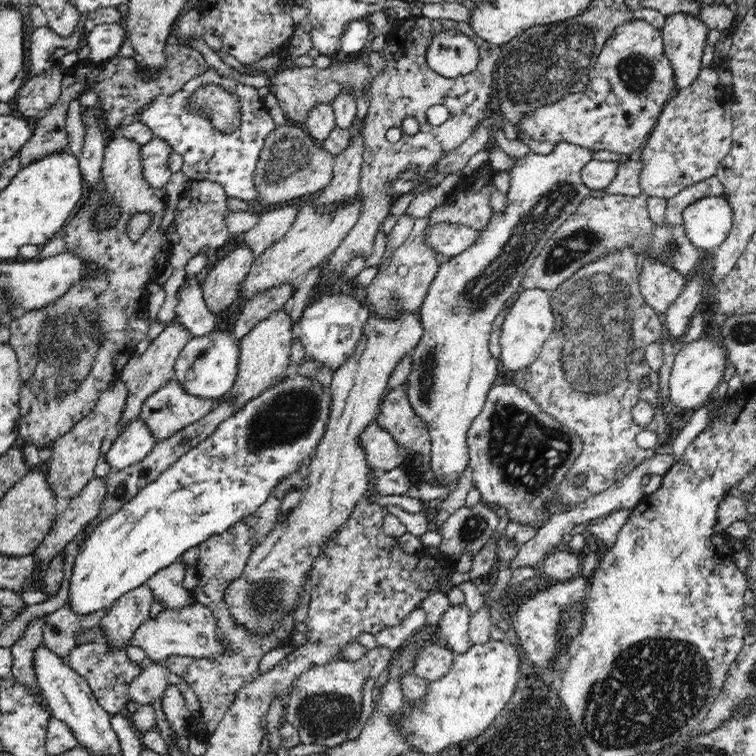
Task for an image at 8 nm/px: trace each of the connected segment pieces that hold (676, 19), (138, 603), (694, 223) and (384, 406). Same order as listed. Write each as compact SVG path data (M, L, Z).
M644 8L643 10L634 11L634 19L648 22L648 24L661 29L662 38L664 40L664 54L672 65L673 74L676 76L676 89L690 87L698 78L701 72L700 63L702 60L702 52L706 43L706 34L708 28L698 18L679 13L668 18L660 14L654 9Z
M144 583L115 600L98 624L104 631L104 643L124 650L132 645L129 642L138 626L149 617L153 599L152 589Z
M707 196L689 204L682 211L684 231L696 248L704 251L719 247L733 226L733 210L720 196Z
M406 384L400 385L389 389L388 392L383 396L379 412L375 422L380 424L382 429L390 432L392 439L398 442L398 447L406 449L406 460L407 462L403 465L410 468L409 463L412 457L419 456L422 459L422 473L413 472L415 476L415 484L426 481L430 485L436 485L434 478L434 471L431 466L431 438L429 437L429 429L426 426L424 420L421 420L416 411L412 408L410 401L408 400L408 393L406 393Z

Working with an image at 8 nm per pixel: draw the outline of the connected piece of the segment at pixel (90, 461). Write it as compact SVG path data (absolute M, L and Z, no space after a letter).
M122 380L114 381L96 401L96 406L78 423L70 428L64 436L53 442L50 449L52 456L48 461L48 487L58 498L74 499L95 476L97 462L100 461L102 442L120 423L128 391Z

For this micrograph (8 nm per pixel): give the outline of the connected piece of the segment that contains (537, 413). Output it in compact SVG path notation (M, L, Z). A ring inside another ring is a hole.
M492 385L484 406L472 422L467 434L470 447L470 464L473 486L480 491L481 501L490 503L498 514L507 513L509 522L532 525L538 530L548 519L556 490L565 474L572 468L584 450L584 442L576 432L552 419L532 400L532 397L515 385Z

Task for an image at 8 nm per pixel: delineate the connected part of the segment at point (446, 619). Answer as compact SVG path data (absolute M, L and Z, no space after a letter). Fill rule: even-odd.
M465 602L458 605L450 603L437 623L443 643L454 653L464 653L472 646L468 636L470 619L471 615Z

